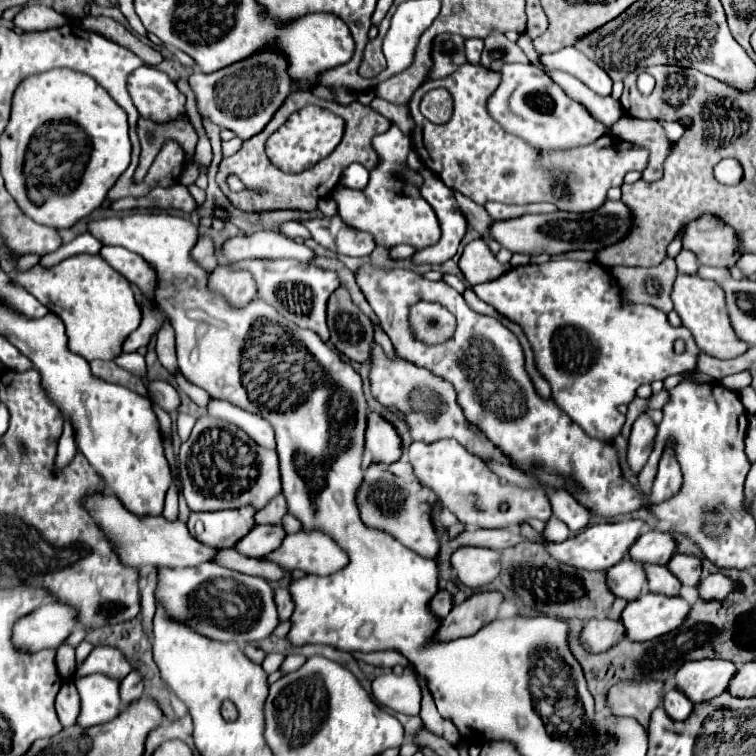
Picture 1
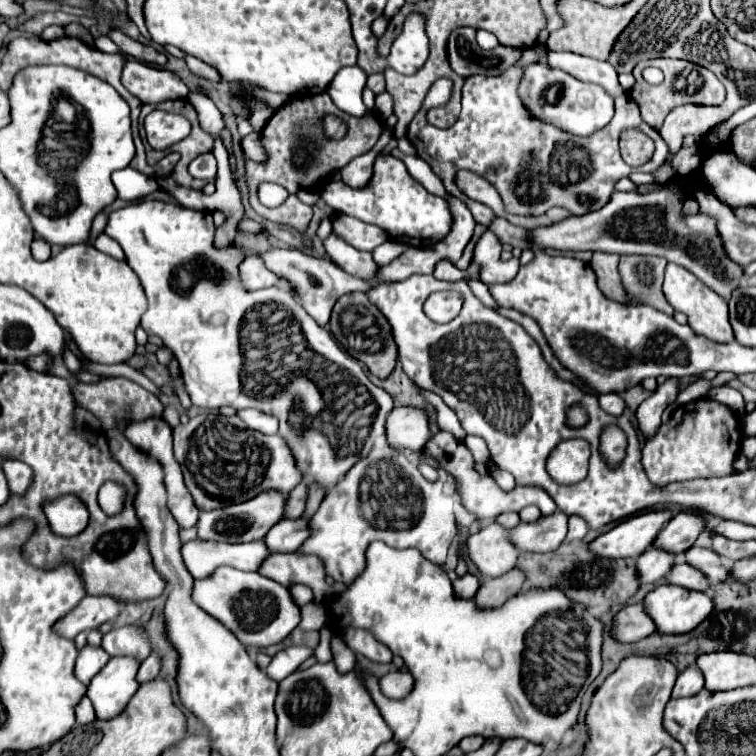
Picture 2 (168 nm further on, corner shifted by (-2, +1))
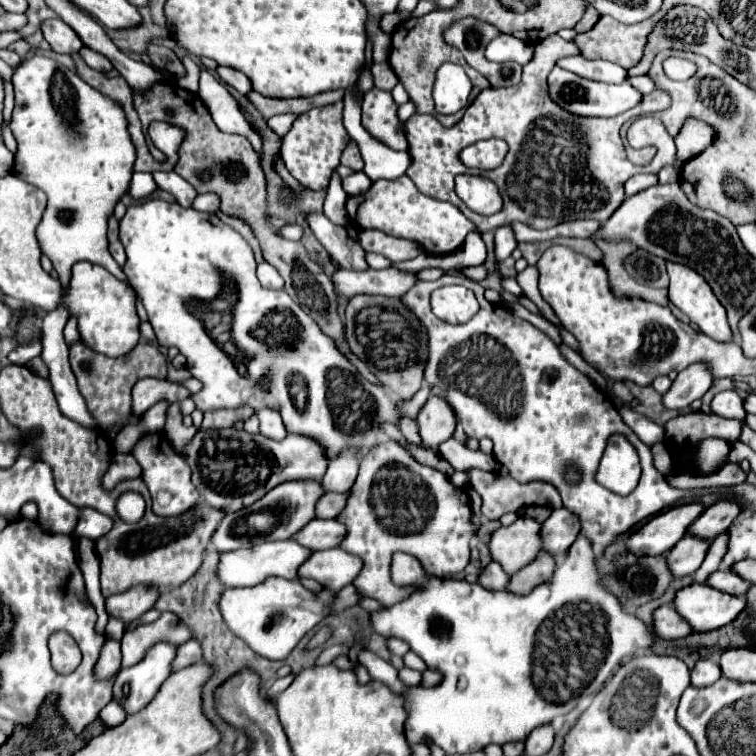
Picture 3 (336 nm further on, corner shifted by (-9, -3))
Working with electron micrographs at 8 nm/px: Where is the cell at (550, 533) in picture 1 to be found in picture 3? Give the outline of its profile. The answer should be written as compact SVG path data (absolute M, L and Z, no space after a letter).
M555 509L551 517L541 525L541 541L543 541L543 551L549 551L551 555L565 553L573 541L577 539L577 533L581 531L577 515L571 511Z

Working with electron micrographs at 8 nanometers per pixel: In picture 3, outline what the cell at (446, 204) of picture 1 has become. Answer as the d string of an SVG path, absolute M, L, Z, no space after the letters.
M389 267L381 271L337 269L331 279L337 299L347 299L347 301L355 295L365 295L365 293L383 295L383 297L401 297L419 281L415 271L401 271L397 267Z

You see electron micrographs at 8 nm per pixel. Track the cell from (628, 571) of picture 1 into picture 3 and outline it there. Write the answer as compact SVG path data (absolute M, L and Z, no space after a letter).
M685 535L671 551L665 553L665 559L669 559L669 571L673 571L673 577L685 577L697 571L703 563L703 557L709 549L709 541L693 539Z

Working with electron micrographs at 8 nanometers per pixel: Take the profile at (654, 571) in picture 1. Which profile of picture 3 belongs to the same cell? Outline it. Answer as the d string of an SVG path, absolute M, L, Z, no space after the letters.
M715 571L707 577L705 585L717 589L717 591L725 591L729 595L745 595L745 591L749 589L751 583L743 581L741 577L737 577L733 571Z

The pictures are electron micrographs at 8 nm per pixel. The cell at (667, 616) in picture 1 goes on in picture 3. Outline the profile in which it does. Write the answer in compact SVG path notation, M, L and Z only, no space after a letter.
M693 583L677 591L673 605L695 633L703 633L733 621L743 611L745 599Z

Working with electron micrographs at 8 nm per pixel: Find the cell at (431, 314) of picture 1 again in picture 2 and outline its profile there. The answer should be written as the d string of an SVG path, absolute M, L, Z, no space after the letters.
M436 291L424 303L424 313L434 323L452 321L462 309L462 295L456 291Z

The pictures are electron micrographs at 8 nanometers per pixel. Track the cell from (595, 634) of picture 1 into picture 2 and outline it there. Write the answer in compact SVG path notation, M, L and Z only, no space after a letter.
M628 605L616 615L614 623L614 637L622 643L640 641L656 631L656 623L646 613L644 605Z

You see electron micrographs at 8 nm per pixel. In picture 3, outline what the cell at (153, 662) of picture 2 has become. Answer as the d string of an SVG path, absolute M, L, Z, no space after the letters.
M189 639L187 643L177 647L177 655L173 659L173 669L177 671L177 669L189 667L189 665L193 665L197 661L201 661L201 647L199 647L199 643L195 639Z

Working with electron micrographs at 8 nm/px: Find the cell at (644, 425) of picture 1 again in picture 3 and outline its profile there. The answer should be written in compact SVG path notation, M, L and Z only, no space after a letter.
M695 363L677 375L671 389L663 395L663 407L665 409L689 407L691 401L703 397L703 393L711 387L711 383L713 377L705 369L705 365Z

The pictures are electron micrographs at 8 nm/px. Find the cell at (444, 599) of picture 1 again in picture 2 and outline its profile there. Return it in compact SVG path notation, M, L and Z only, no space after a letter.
M466 573L458 581L454 581L454 591L462 599L472 599L476 595L478 587L480 587L480 579L476 575L472 575L472 573Z

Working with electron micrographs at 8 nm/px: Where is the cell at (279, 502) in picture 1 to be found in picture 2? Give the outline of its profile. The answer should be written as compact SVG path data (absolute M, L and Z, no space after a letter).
M300 483L294 491L290 491L290 497L286 501L286 517L290 517L290 519L302 517L304 507L306 507L306 499L308 499L308 485Z

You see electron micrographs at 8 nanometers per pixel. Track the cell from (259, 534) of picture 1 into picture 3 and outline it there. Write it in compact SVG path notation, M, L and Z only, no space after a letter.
M313 519L293 539L297 539L297 543L301 543L303 547L309 547L309 551L323 551L337 547L343 537L345 537L345 527L339 521Z

